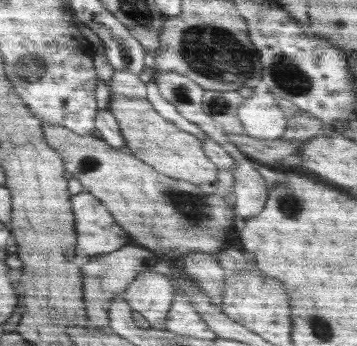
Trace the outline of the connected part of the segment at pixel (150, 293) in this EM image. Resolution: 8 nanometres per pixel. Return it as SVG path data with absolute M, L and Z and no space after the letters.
M148 270L134 278L122 297L148 320L152 329L165 329L174 295L171 282L168 276Z

